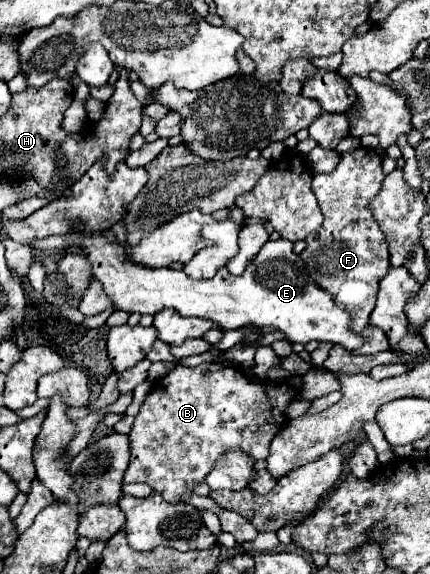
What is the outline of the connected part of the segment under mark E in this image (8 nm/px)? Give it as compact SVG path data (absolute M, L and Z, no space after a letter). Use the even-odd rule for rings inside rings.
M80 232L84 236L84 244L82 250L86 254L86 258L92 264L92 274L102 282L104 292L110 296L110 300L116 304L116 308L124 310L124 312L140 312L140 314L158 314L164 308L172 308L176 312L180 312L182 316L200 316L200 318L208 318L212 322L216 322L220 328L228 330L228 328L244 328L248 324L254 324L256 328L266 328L272 326L278 332L282 332L286 336L286 340L290 342L300 342L300 344L308 344L312 340L328 340L334 344L344 346L346 350L356 350L356 346L362 346L366 342L366 338L360 332L350 330L350 312L338 308L332 300L332 296L322 290L316 282L310 280L306 264L302 262L302 258L294 252L294 244L290 240L268 240L262 250L256 254L254 262L250 262L250 266L246 266L244 274L234 276L230 274L226 268L220 268L216 272L214 278L210 280L194 280L190 278L184 270L172 270L172 268L146 268L140 264L134 264L124 246L120 246L114 236L108 232L104 236L104 232L94 232L94 234L86 234Z

